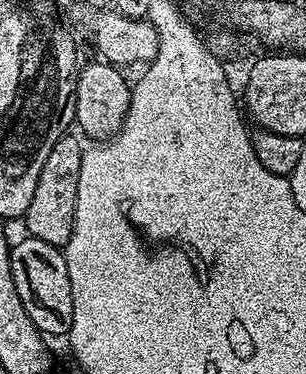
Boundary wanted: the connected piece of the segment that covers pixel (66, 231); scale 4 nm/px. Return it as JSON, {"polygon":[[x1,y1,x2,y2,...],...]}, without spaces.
{"polygon":[[68,131,61,139,57,139,57,143,53,143,53,151,49,151,45,167,41,167,37,191,33,191,33,203,29,203,25,218,26,232,30,236,45,239,45,243,60,247,66,247,73,235,73,219,77,211,77,179,81,175,81,159,85,148,84,142,78,139,74,132]]}

